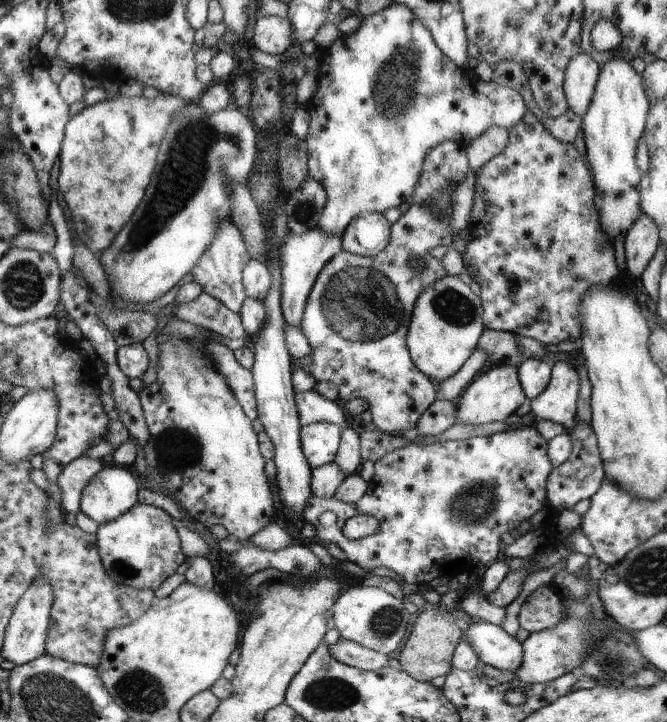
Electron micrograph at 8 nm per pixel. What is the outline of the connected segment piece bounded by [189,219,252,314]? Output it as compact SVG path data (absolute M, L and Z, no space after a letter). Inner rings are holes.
M224 219L214 242L203 252L202 258L189 273L193 275L193 280L202 287L204 293L210 294L239 314L247 297L243 287L243 270L250 260L251 253L248 252L243 233L230 219Z

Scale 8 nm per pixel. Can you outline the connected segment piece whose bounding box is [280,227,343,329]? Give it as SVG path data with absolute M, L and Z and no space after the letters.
M320 227L311 228L302 234L290 232L290 235L287 236L287 242L283 244L280 258L282 258L283 266L281 306L288 325L294 325L297 329L302 327L307 296L310 294L311 288L315 286L319 272L342 250L342 235L327 235Z

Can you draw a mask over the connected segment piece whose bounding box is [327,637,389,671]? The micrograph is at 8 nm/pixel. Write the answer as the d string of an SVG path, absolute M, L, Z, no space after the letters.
M340 637L335 644L327 644L331 655L345 665L373 671L387 666L388 655L362 647L357 642Z

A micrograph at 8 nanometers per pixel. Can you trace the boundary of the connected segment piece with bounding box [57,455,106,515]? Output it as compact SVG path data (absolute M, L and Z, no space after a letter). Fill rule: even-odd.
M84 455L76 457L60 474L57 485L62 490L62 509L65 514L77 514L86 486L103 470L103 459L91 459Z

